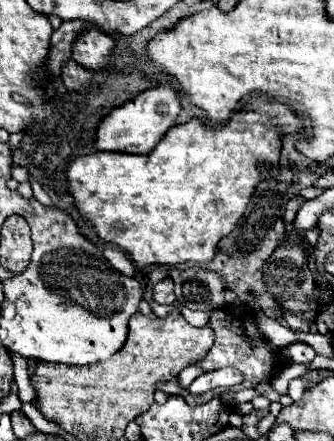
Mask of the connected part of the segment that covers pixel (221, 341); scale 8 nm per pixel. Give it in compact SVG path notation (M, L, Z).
M218 309L212 313L212 319L208 325L214 329L216 341L214 341L214 347L208 351L206 359L200 363L200 367L204 371L234 367L234 369L242 371L242 375L244 375L242 389L246 389L246 387L256 387L258 381L262 381L262 379L264 381L270 379L280 369L280 365L276 361L276 351L256 331L256 325L250 319L238 319L236 315L230 315L230 313L224 313L224 309Z

